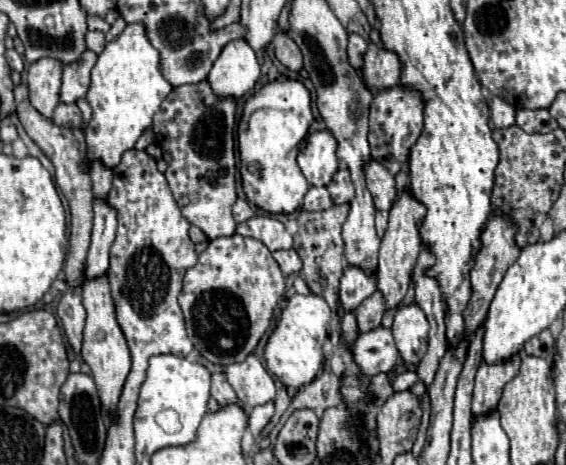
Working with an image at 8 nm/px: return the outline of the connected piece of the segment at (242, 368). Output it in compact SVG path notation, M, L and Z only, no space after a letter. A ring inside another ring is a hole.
M249 354L243 362L229 364L225 374L229 384L233 384L239 400L251 408L267 404L275 398L275 382L255 354Z

